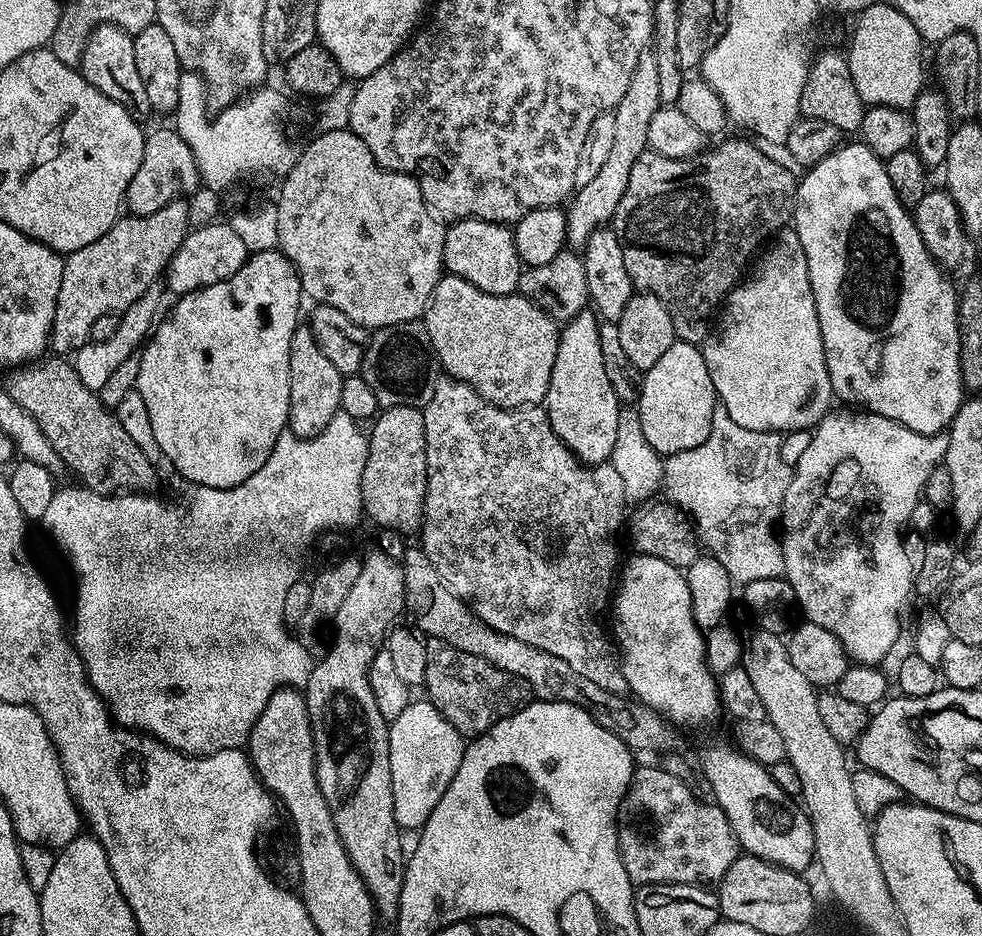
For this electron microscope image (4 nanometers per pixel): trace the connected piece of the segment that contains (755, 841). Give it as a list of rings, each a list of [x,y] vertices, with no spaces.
[[[716,744],[704,752],[704,776],[712,787],[711,799],[716,807],[721,808],[730,822],[730,826],[736,835],[736,842],[747,855],[756,856],[759,860],[765,860],[771,864],[777,864],[779,868],[788,868],[791,872],[803,873],[804,868],[813,867],[816,854],[816,839],[812,833],[812,824],[808,821],[808,813],[796,808],[793,801],[774,782],[771,771],[765,765],[756,760],[751,760],[746,753],[741,752],[735,746],[727,748],[724,744]]]

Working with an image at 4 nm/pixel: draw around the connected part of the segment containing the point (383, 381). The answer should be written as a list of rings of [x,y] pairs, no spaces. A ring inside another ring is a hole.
[[[412,320],[408,324],[375,329],[369,335],[359,375],[364,376],[370,390],[374,390],[374,398],[378,398],[381,409],[408,404],[422,410],[430,398],[434,398],[442,369],[430,342],[430,334],[420,320]]]

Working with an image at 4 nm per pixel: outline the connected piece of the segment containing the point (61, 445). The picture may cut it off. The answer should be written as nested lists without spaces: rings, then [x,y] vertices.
[[[41,358],[27,366],[15,369],[9,375],[12,377],[6,382],[6,389],[10,398],[14,402],[18,402],[18,406],[22,406],[22,410],[30,413],[34,422],[38,422],[42,434],[46,434],[50,446],[54,446],[54,450],[60,456],[61,465],[65,469],[73,468],[84,479],[81,480],[83,487],[89,488],[92,492],[151,493],[155,489],[152,487],[156,484],[157,465],[152,464],[150,458],[146,458],[146,454],[142,454],[142,450],[138,450],[138,446],[134,446],[134,442],[126,434],[126,430],[122,430],[122,422],[118,422],[115,411],[105,408],[93,389],[82,386],[75,367],[69,361],[68,364],[64,361],[67,359],[48,359]]]

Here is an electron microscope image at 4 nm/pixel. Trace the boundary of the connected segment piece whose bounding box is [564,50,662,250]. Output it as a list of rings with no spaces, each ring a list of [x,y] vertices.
[[[645,50],[638,58],[638,66],[634,68],[634,75],[630,78],[630,86],[626,86],[626,94],[622,94],[622,102],[618,102],[612,117],[614,118],[614,142],[610,149],[602,170],[586,186],[576,188],[566,211],[567,243],[573,249],[583,249],[584,244],[594,234],[594,230],[607,225],[618,210],[618,202],[622,202],[622,194],[626,192],[626,182],[630,182],[630,170],[634,162],[648,148],[648,131],[650,118],[662,107],[660,99],[662,89],[658,82],[658,62],[651,51]]]

